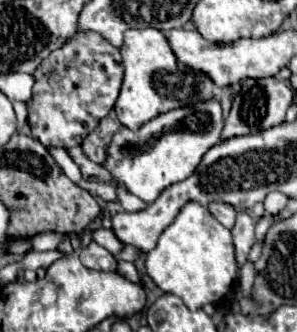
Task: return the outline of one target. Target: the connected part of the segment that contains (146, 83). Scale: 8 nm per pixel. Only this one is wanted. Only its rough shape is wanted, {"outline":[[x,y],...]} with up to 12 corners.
{"outline":[[157,28],[127,30],[119,122],[215,98]]}

